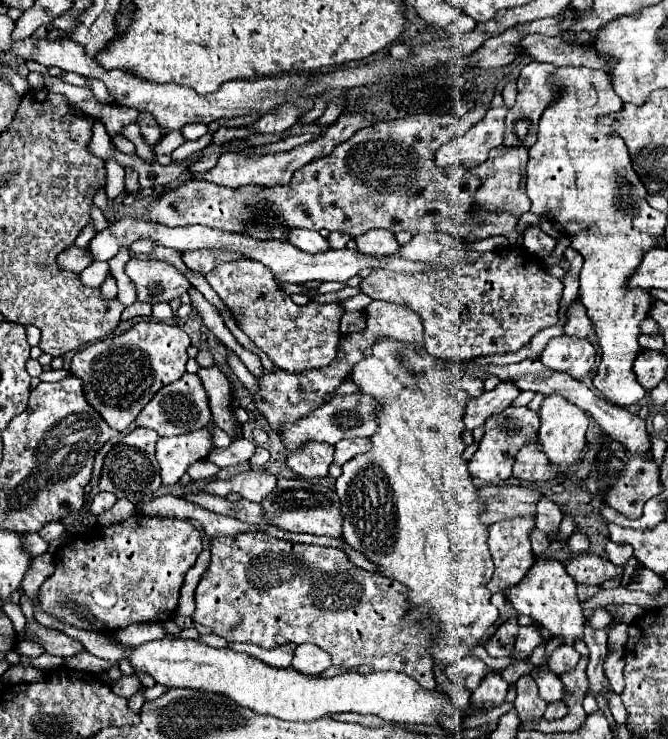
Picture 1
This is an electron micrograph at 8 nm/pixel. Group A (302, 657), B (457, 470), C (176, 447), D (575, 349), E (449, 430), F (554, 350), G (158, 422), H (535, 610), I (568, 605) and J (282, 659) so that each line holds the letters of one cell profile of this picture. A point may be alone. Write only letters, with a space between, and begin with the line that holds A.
A
B E
C
D F
G
H I
J

